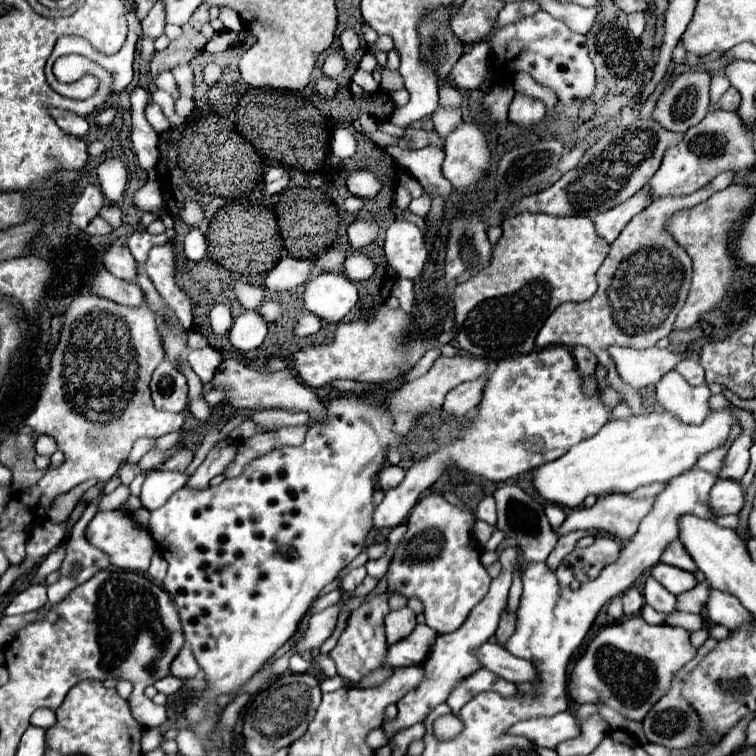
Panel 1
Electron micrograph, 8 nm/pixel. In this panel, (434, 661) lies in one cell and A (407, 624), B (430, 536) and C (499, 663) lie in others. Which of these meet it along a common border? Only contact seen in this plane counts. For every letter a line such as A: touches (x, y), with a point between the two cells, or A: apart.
A: apart
B: touches (470, 612)
C: touches (473, 653)

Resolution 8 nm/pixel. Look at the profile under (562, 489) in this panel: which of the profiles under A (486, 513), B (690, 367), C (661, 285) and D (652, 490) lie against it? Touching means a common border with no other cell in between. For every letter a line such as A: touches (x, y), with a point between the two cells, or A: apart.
A: apart
B: apart
C: touches (640, 414)
D: touches (645, 485)

